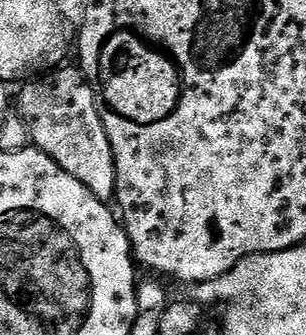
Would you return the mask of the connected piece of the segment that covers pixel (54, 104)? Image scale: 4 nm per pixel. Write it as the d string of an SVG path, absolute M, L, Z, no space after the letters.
M61 67L50 68L45 71L50 73L42 72L20 86L19 115L27 123L32 144L36 148L55 159L67 172L78 177L91 190L93 196L112 198L117 192L117 168L111 139L107 137L101 118L97 90L80 68L57 68Z

